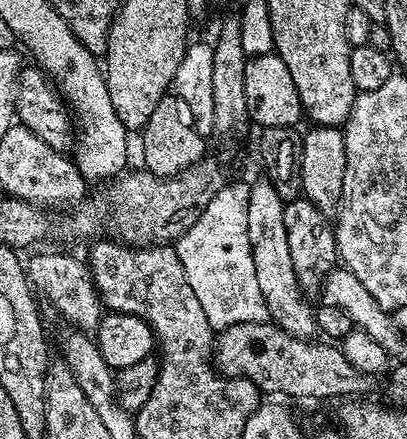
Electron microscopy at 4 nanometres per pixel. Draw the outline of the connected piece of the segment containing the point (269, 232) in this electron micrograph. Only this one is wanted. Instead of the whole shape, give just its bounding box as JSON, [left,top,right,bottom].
[248,178,315,338]

